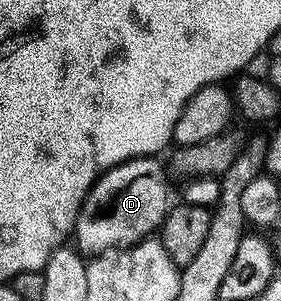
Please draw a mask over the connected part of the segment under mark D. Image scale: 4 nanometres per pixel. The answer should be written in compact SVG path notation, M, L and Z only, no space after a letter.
M155 155L134 157L132 161L115 165L109 172L102 173L95 186L87 193L75 220L73 241L76 241L74 244L80 254L94 255L110 249L127 249L130 245L137 244L138 241L148 240L162 226L169 208L169 200L167 201L167 177L169 178L169 173L164 162L162 165L159 160L160 158Z

